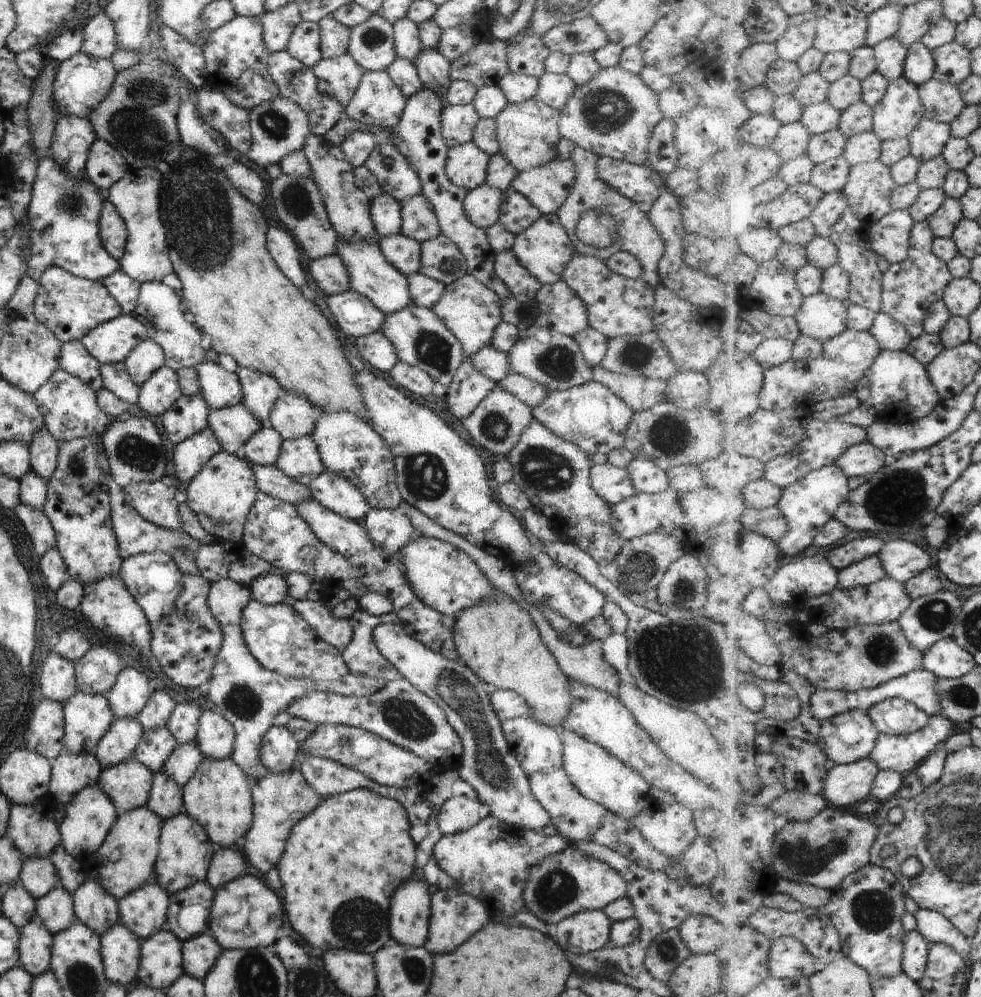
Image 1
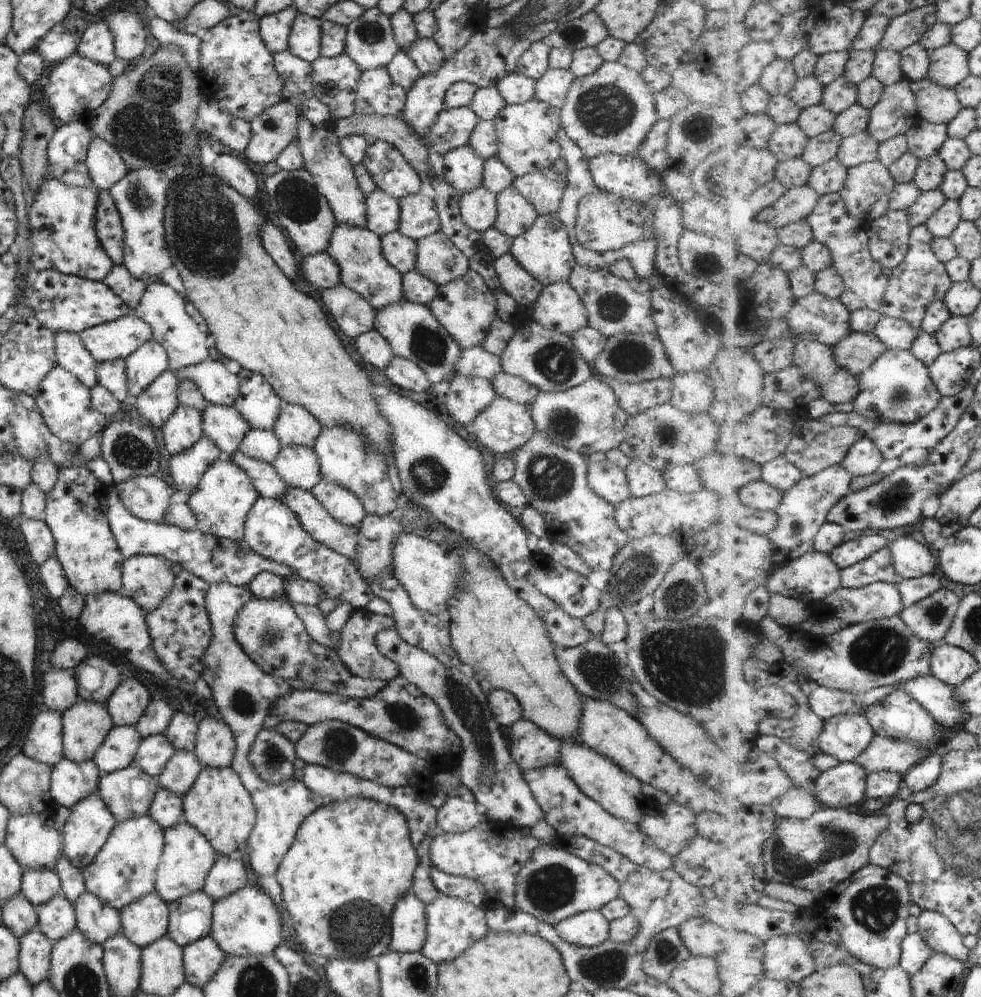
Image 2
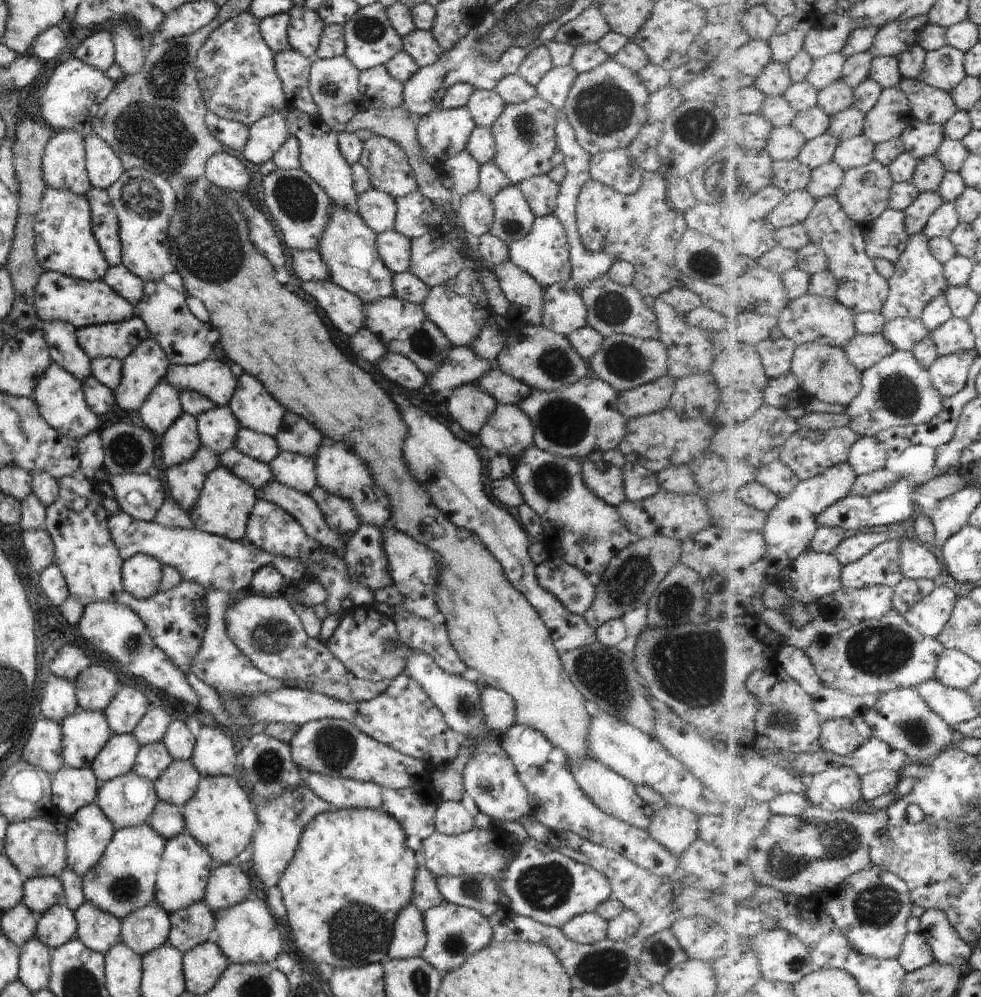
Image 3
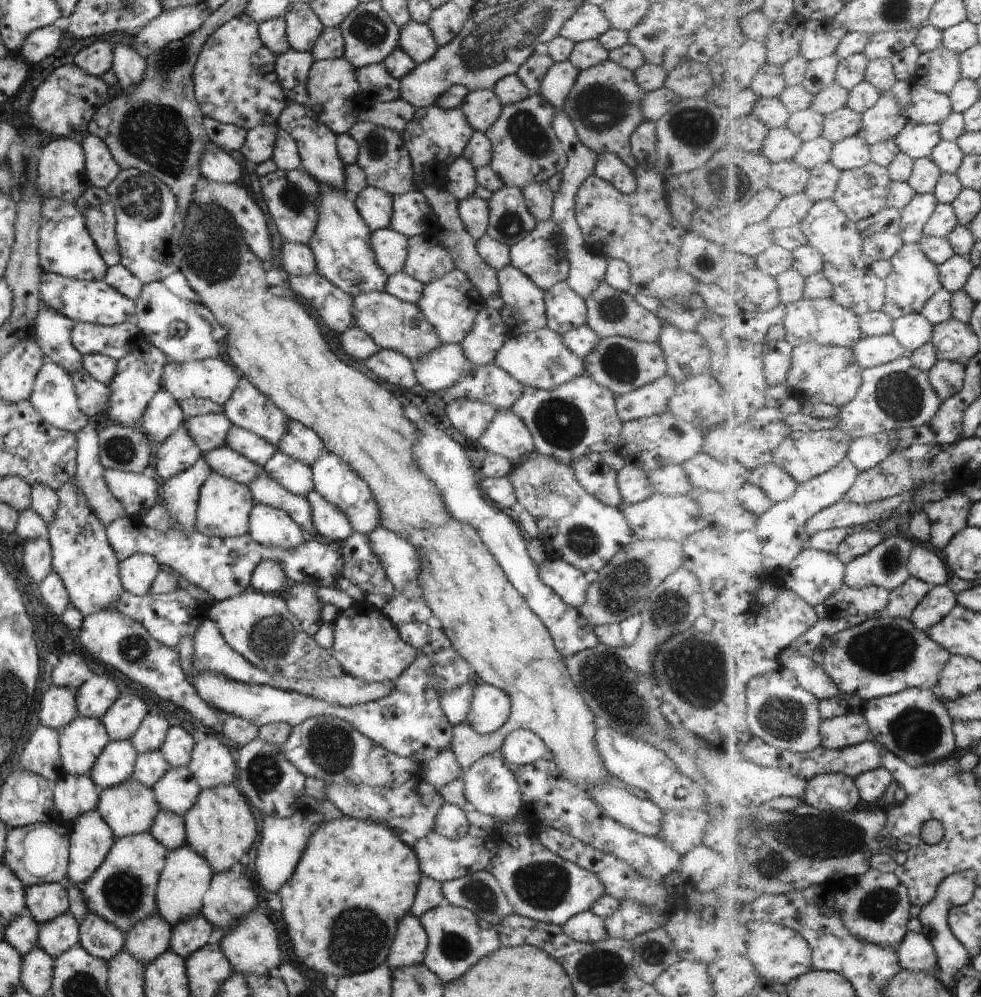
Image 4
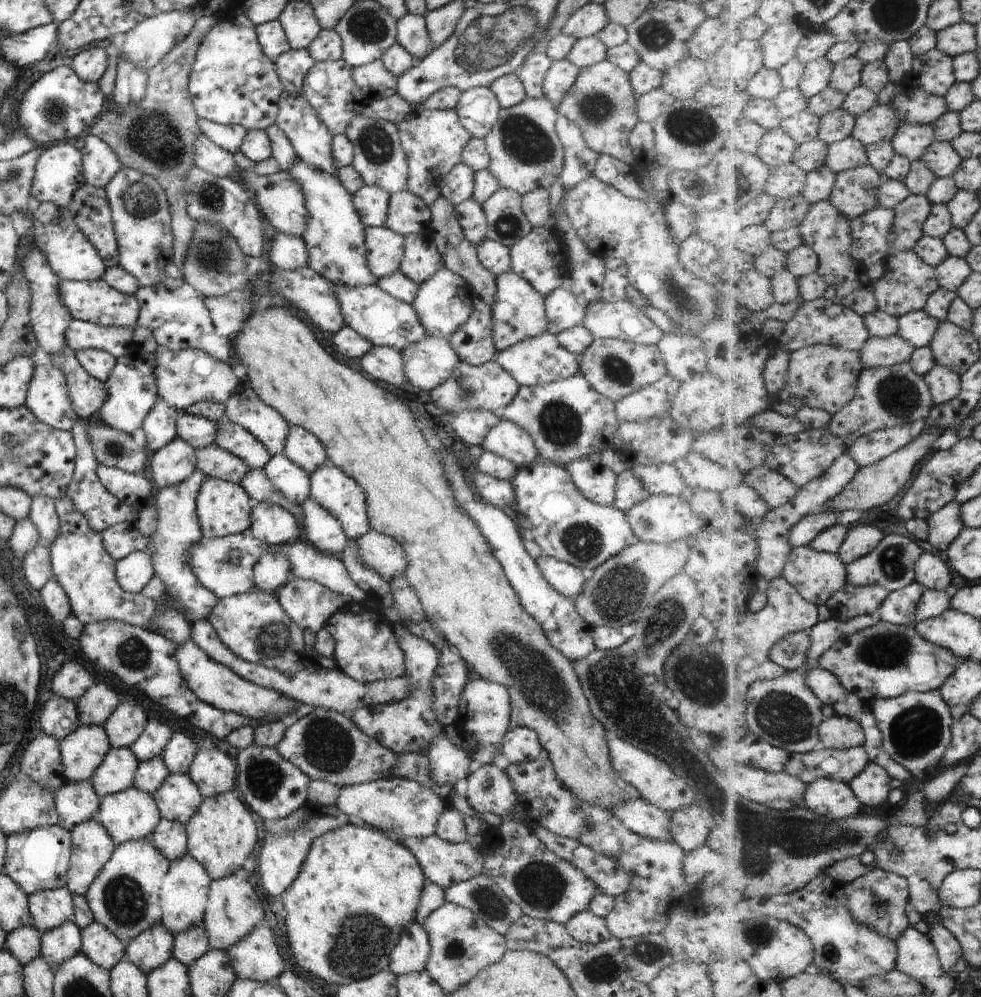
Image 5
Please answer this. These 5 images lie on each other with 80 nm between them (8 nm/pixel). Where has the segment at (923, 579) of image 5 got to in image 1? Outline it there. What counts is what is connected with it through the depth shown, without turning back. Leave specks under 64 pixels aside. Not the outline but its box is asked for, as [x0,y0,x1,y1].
[878,538,932,583]

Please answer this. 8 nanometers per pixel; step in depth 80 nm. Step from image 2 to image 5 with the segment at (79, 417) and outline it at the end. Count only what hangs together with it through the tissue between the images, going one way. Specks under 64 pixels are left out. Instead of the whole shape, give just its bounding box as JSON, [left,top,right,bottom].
[24,365,83,431]

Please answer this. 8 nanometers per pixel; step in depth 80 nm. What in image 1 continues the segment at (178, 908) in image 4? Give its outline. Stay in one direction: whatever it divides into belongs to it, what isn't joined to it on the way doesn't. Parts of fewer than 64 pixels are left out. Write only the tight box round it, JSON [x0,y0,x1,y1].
[153,811,215,895]

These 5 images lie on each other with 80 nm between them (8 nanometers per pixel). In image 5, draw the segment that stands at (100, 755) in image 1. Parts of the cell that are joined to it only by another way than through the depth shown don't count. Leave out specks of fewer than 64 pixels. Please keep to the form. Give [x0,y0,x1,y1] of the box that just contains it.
[88,748,137,798]

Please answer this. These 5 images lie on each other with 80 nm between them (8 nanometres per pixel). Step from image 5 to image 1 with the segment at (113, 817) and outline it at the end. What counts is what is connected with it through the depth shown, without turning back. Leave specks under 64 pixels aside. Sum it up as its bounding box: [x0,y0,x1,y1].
[97,756,152,814]

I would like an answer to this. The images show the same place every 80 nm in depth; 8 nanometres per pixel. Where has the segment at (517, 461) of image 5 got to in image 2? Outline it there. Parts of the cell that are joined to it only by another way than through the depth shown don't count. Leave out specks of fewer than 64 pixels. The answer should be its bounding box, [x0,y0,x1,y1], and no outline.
[468,396,534,457]

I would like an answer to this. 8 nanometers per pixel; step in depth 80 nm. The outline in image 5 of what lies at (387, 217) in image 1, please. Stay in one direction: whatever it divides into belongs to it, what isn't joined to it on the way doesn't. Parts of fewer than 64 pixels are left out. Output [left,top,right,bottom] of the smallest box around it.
[351,185,390,227]

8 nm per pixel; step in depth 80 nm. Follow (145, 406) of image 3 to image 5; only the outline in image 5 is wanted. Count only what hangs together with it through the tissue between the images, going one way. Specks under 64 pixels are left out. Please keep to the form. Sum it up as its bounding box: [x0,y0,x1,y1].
[142,397,178,453]

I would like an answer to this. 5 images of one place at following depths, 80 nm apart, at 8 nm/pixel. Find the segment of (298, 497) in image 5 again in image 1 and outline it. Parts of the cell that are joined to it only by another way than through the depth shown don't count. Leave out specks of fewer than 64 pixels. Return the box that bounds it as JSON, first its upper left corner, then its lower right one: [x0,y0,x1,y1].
[274,435,324,486]

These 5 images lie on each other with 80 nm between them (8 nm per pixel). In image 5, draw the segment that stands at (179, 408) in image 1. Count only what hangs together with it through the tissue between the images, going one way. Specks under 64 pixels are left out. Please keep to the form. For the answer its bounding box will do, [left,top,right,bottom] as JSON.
[146,437,194,491]

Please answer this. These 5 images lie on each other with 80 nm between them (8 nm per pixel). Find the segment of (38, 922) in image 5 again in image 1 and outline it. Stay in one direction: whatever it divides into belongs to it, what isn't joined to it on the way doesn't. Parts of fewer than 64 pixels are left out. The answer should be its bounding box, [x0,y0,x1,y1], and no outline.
[18,858,60,900]

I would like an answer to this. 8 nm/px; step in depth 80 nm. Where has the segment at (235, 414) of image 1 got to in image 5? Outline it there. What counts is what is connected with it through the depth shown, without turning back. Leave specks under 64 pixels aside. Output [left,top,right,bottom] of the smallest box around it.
[174,411,216,449]

